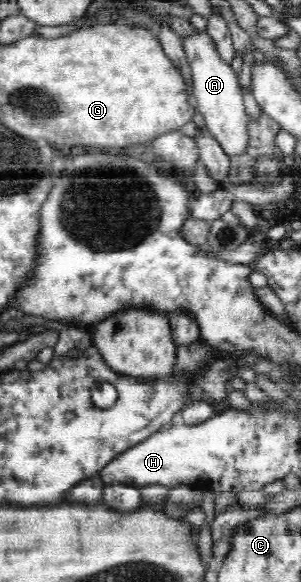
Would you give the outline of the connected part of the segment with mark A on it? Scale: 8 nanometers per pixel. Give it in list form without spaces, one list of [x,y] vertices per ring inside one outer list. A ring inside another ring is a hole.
[[[196,31],[183,39],[185,55],[191,68],[193,103],[205,118],[206,128],[217,138],[227,156],[241,154],[247,147],[249,134],[246,129],[247,115],[237,74],[231,64],[222,61],[207,31]]]

